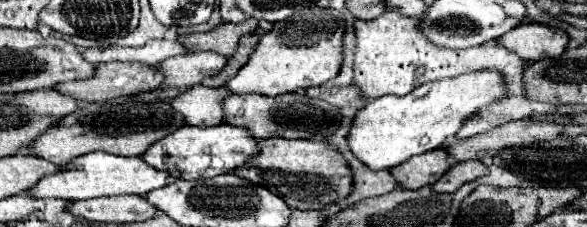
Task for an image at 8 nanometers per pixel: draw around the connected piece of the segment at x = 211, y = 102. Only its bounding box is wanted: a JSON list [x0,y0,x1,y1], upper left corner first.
[170,84,230,126]

